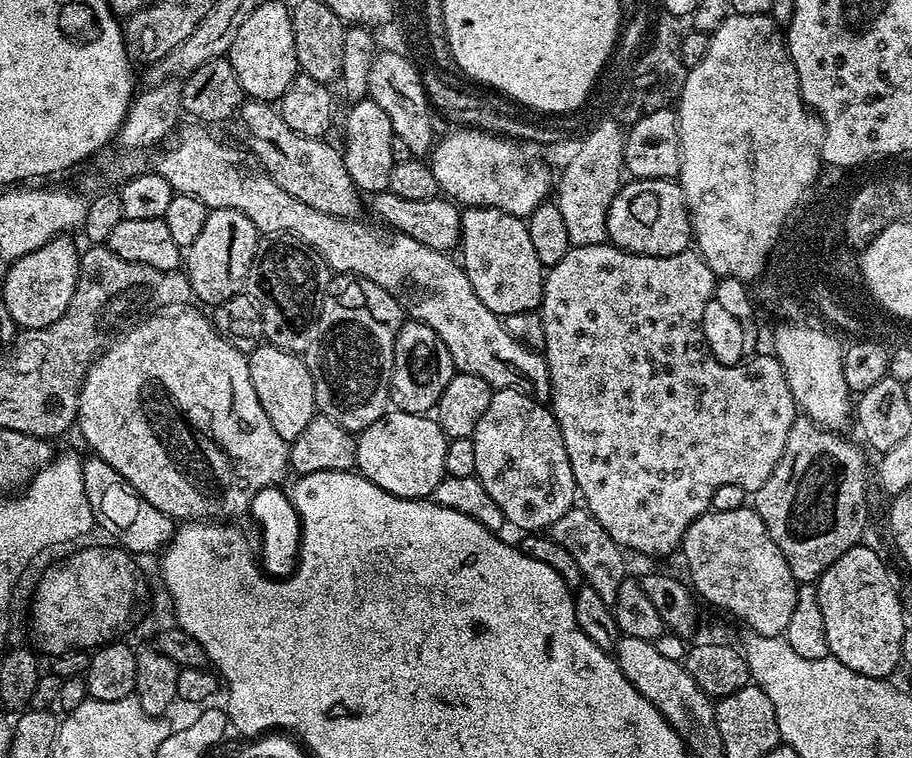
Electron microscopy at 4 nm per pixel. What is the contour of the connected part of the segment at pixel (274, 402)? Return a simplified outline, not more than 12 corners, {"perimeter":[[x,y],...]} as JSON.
{"perimeter":[[267,342],[247,353],[254,394],[286,441],[317,415],[297,353]]}

